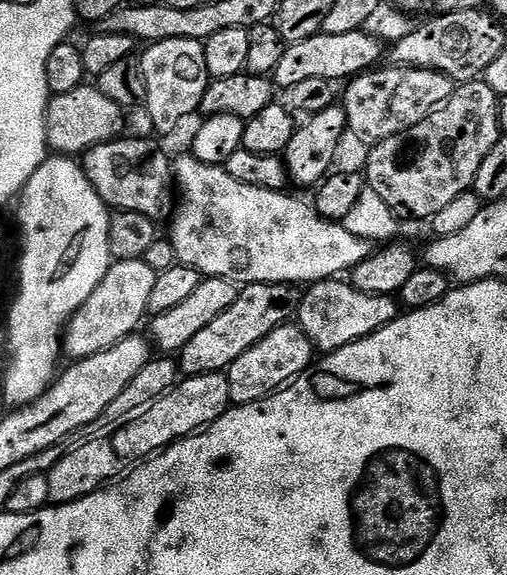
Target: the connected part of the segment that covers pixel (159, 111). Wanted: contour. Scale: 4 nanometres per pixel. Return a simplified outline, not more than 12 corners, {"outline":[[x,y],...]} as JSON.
{"outline":[[162,40],[139,55],[146,111],[172,134],[208,91],[204,42]]}

